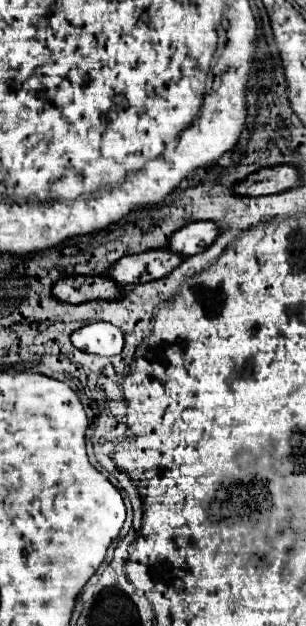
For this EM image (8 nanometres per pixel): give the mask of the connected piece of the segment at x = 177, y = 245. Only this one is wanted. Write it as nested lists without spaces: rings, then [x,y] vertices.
[[[197,221],[181,227],[175,231],[169,239],[171,251],[177,251],[179,255],[195,255],[199,251],[205,251],[219,235],[219,227],[213,221]]]

